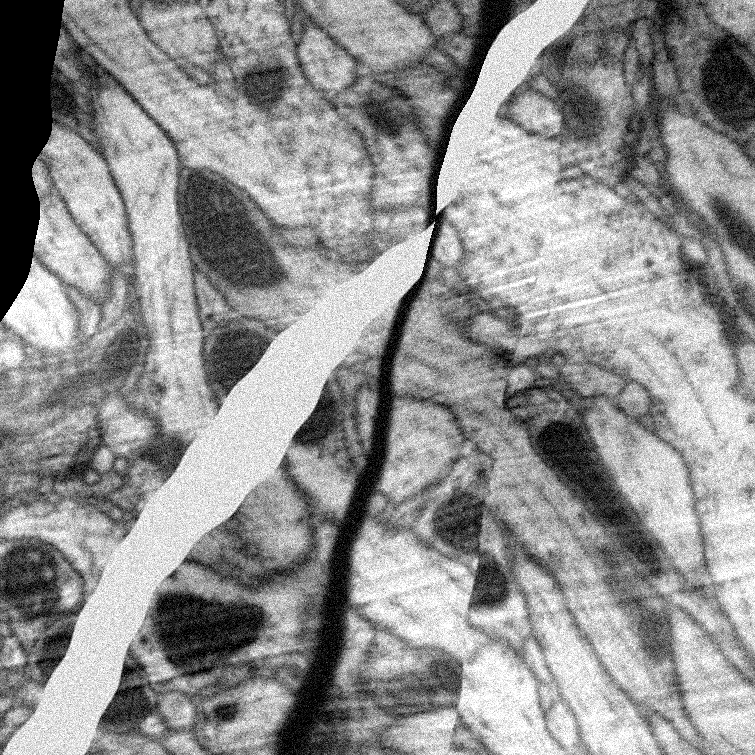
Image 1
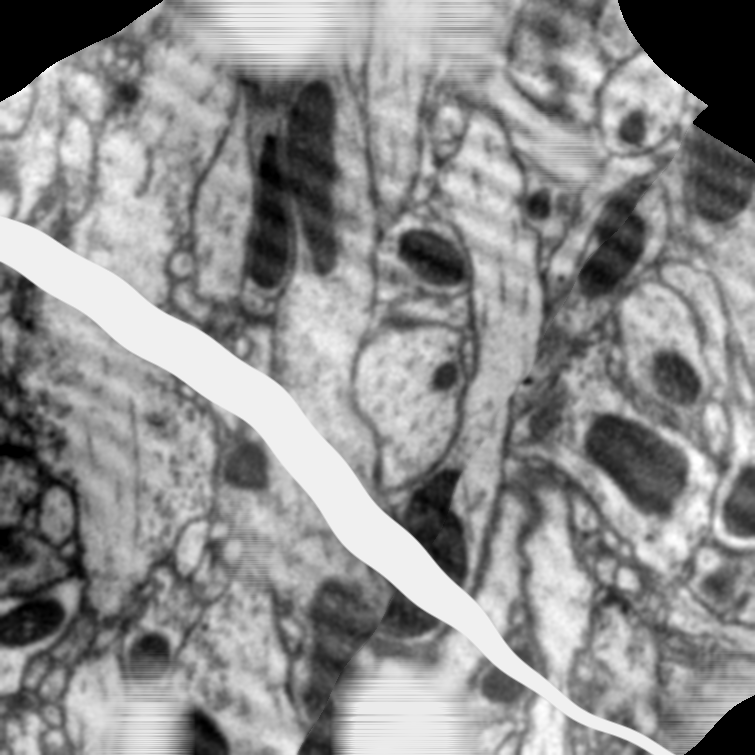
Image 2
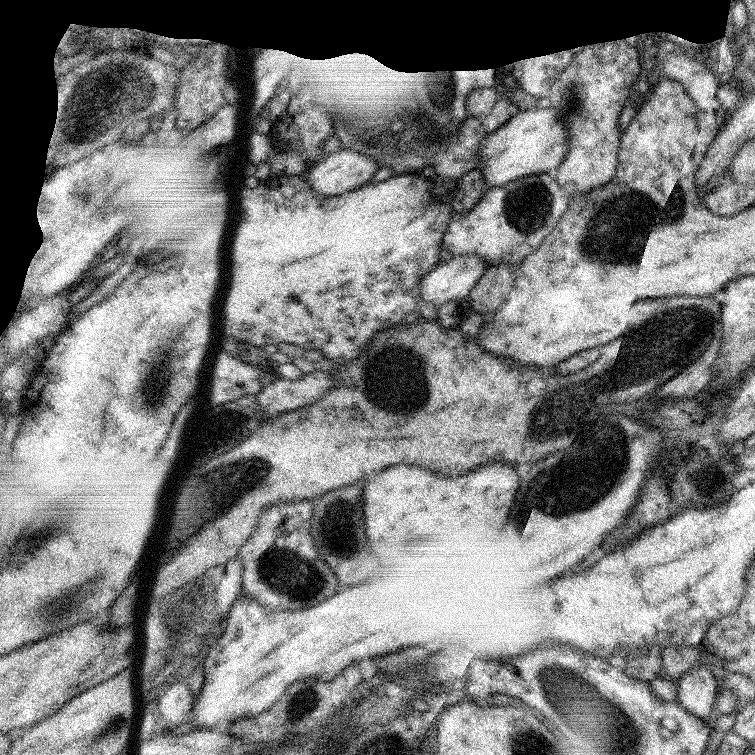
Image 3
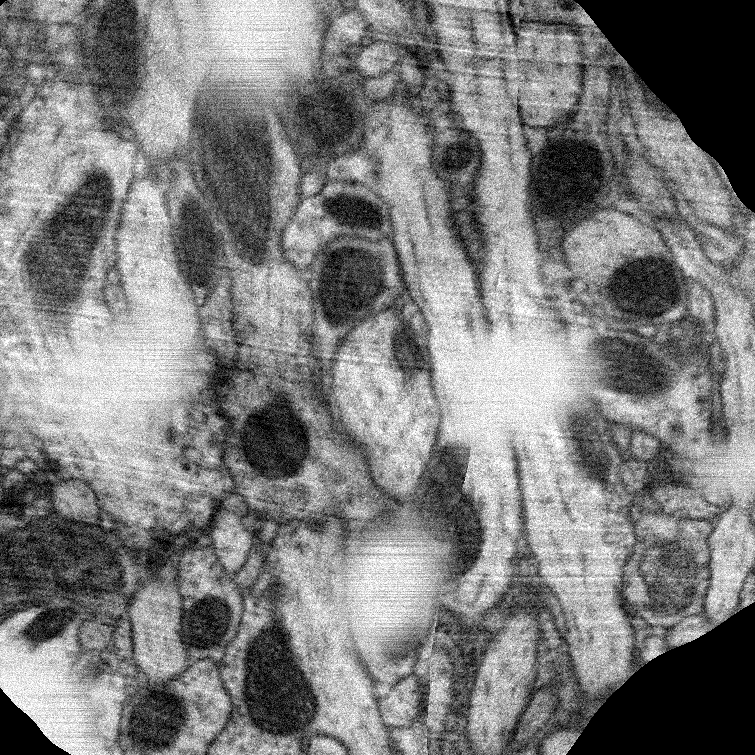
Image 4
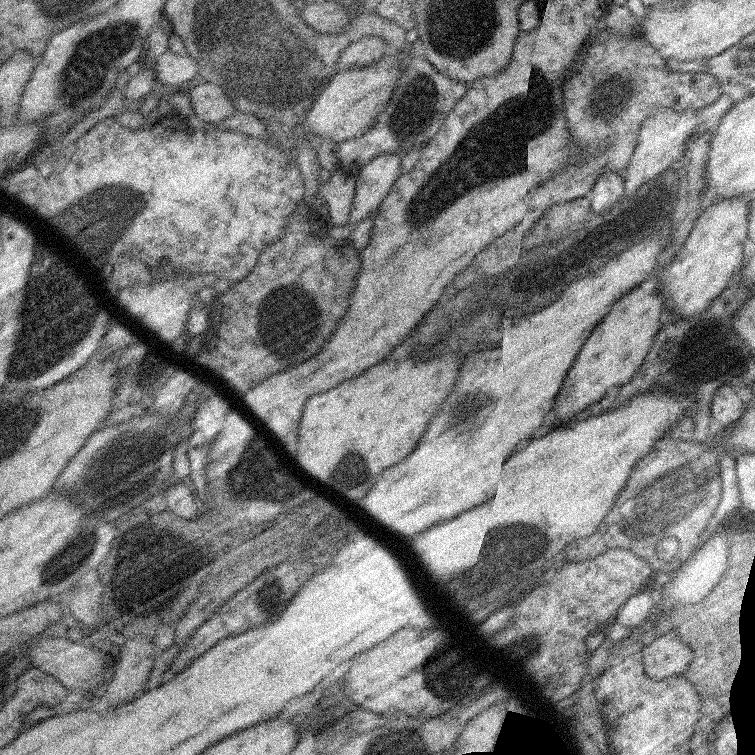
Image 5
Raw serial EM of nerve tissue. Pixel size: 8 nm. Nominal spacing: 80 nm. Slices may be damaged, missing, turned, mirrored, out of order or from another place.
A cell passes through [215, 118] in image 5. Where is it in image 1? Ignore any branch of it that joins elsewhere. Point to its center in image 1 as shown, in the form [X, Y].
[531, 113]

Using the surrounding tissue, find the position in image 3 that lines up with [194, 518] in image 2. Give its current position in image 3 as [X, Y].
[417, 304]

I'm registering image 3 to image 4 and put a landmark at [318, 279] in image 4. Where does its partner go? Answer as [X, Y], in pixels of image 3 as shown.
[318, 505]

